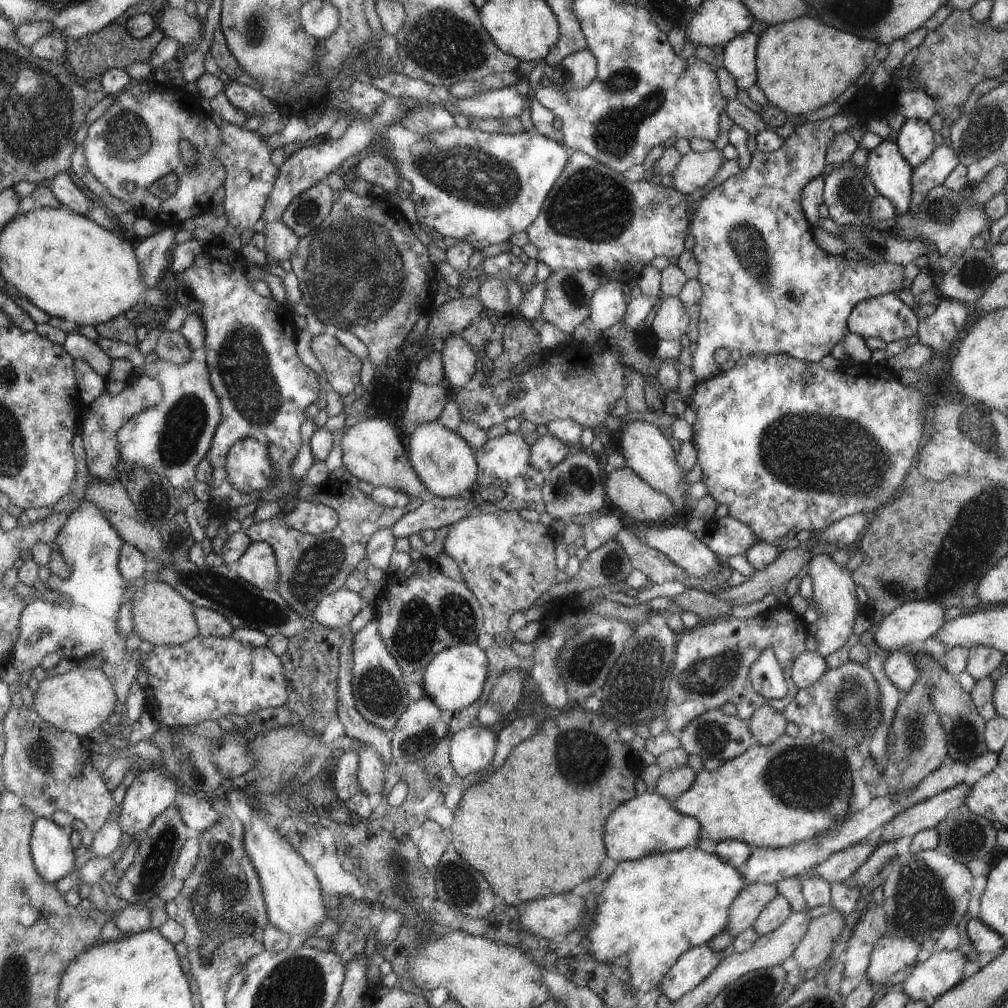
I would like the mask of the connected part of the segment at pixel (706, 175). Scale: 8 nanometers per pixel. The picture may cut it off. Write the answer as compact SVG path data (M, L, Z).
M715 148L683 154L670 174L670 187L674 195L679 193L690 195L695 190L703 188L715 176L719 166L723 164L723 159L721 151Z

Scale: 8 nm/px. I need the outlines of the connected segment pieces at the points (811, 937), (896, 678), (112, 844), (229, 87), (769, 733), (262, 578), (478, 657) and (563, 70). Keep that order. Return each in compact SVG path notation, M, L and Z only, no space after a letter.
M835 908L810 920L802 940L786 958L789 968L783 970L789 972L793 968L799 968L804 972L815 966L821 966L831 952L833 940L839 936L843 928L843 920L845 920L844 915Z
M899 649L898 651L890 652L885 658L881 670L883 670L885 678L897 690L903 691L909 690L915 679L921 675L919 666L917 666L915 651L911 649Z
M119 805L113 807L107 824L94 836L93 842L89 847L91 856L109 856L111 852L115 852L117 848L123 846L123 842L127 842L128 839L125 837L121 824L119 824L119 816L122 810L122 807L119 807Z
M235 80L226 83L225 96L233 106L249 114L256 111L260 115L275 112L276 106L262 94L262 90L253 89L248 85L239 85Z
M768 704L761 705L748 718L748 729L754 744L767 745L783 734L786 720Z
M254 541L234 567L243 580L257 588L275 591L279 586L278 557L269 542Z
M461 643L442 650L427 666L423 674L424 693L433 699L441 710L450 710L453 714L470 707L481 694L489 660L485 660L483 650L479 650L475 643Z
M588 48L585 50L579 50L577 52L567 55L563 60L559 61L557 66L552 66L553 75L550 80L555 86L563 88L563 90L568 90L569 88L583 88L587 86L596 74L596 60L591 51Z

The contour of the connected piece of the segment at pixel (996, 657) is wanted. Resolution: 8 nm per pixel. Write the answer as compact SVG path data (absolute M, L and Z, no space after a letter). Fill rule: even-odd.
M980 645L969 647L964 671L977 681L989 677L996 669L1002 669L1005 659L995 648Z

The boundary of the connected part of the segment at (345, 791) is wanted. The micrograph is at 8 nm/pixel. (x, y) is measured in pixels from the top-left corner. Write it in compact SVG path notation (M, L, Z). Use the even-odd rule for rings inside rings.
M346 750L339 756L334 783L338 797L344 803L359 790L359 759L358 752L353 750Z

